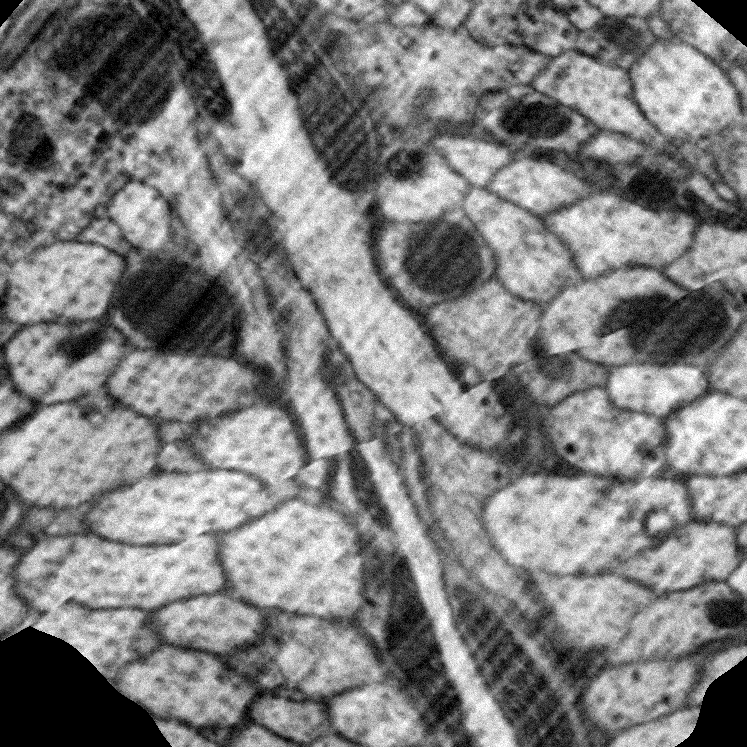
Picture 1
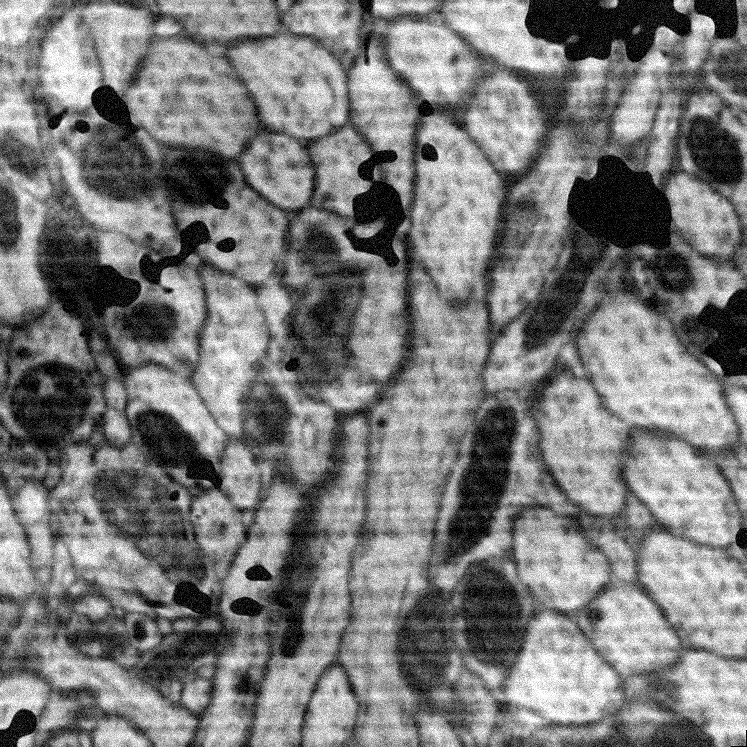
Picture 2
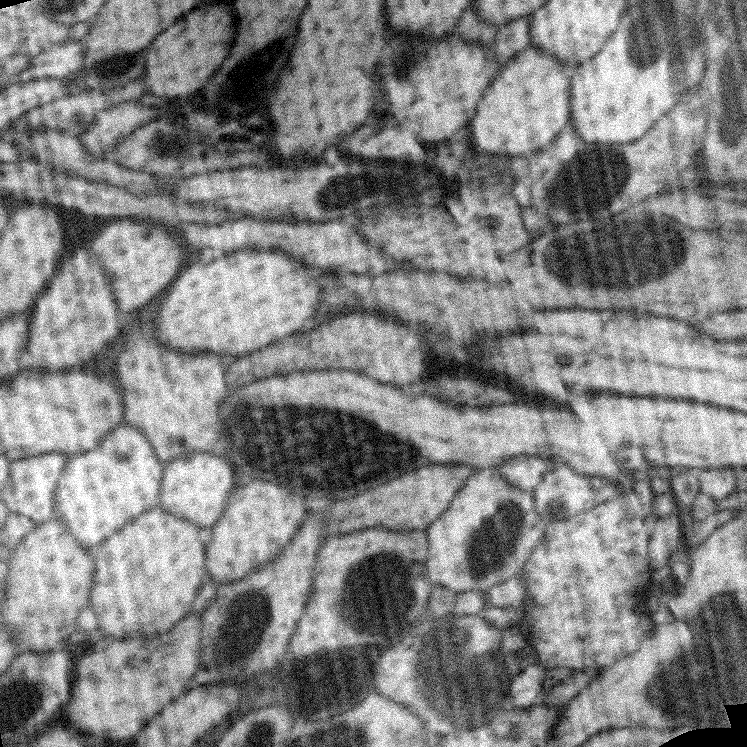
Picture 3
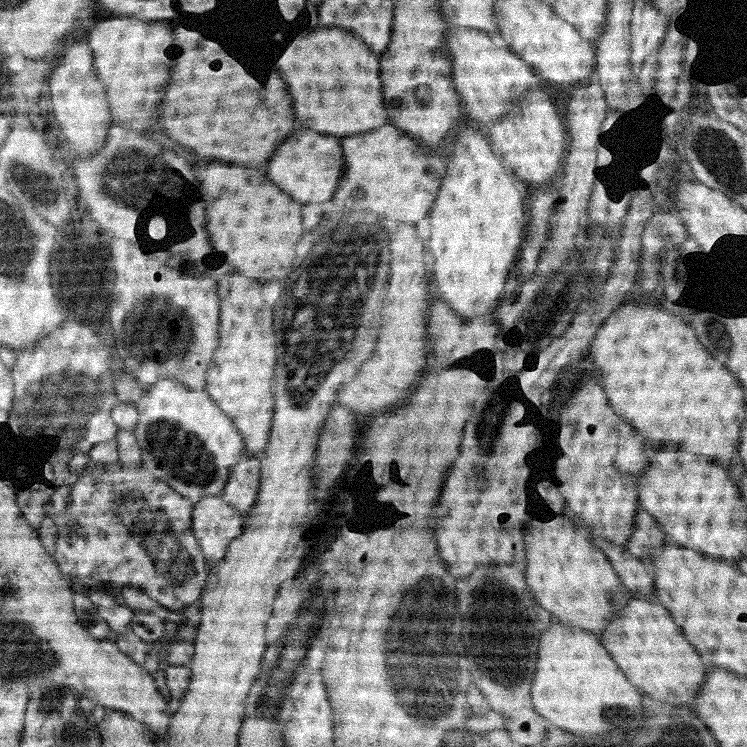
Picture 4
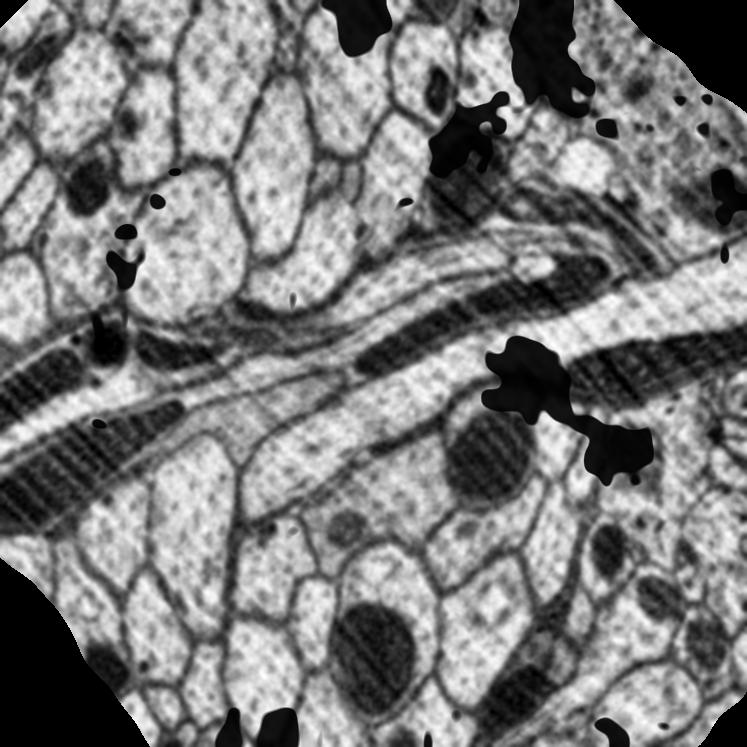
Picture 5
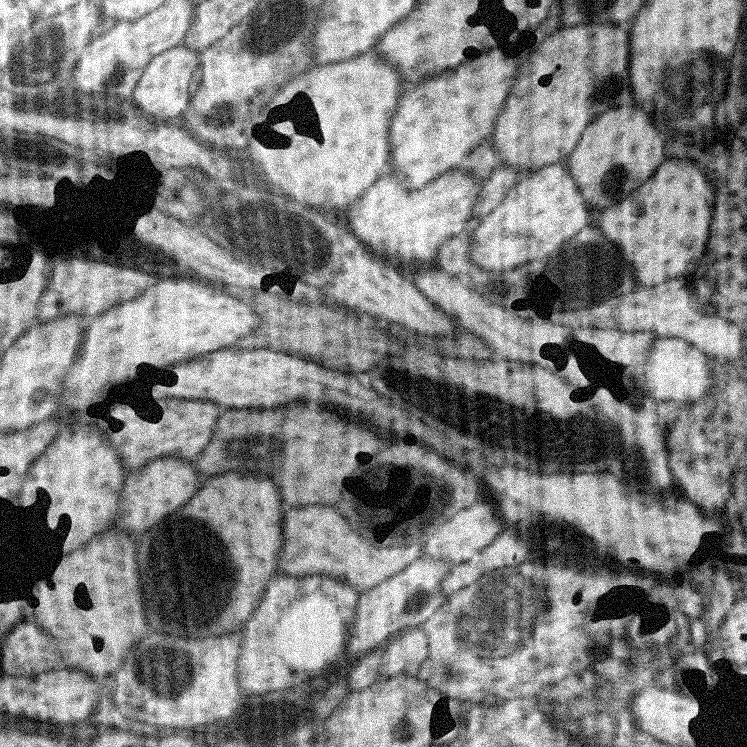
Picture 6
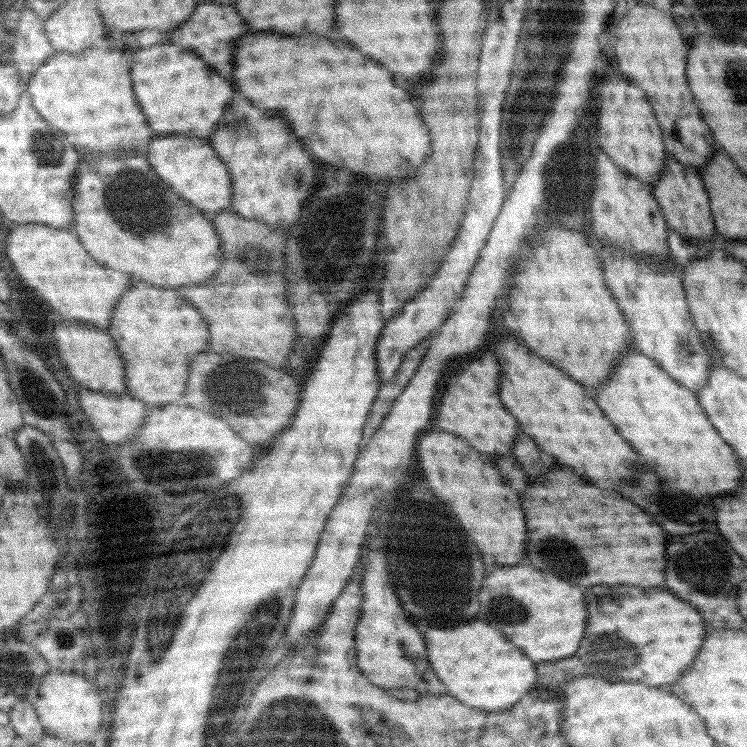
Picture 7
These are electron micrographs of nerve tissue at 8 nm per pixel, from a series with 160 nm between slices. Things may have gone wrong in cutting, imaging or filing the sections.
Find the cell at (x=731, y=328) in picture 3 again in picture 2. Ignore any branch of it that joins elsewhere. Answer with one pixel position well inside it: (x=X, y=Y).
(x=331, y=716)

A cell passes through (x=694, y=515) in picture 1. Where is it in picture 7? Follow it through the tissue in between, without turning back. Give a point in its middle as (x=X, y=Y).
(x=216, y=31)

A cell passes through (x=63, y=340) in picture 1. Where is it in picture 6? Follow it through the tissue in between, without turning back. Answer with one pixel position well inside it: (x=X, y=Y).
(x=618, y=148)

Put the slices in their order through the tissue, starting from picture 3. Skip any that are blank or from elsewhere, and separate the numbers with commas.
3, 4, 2, 6, 5, 1, 7

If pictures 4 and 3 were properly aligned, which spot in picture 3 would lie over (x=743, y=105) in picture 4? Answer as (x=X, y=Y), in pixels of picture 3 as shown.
(x=43, y=56)

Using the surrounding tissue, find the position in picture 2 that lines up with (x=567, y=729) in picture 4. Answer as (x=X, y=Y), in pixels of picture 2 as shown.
(x=564, y=718)

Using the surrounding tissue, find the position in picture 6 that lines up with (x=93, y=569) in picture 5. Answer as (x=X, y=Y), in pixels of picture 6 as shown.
(x=30, y=305)

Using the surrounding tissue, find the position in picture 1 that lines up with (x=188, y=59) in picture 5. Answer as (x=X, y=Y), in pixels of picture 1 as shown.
(x=99, y=605)

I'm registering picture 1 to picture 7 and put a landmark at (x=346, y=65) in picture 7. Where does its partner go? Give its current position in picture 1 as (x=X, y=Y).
(x=619, y=545)

